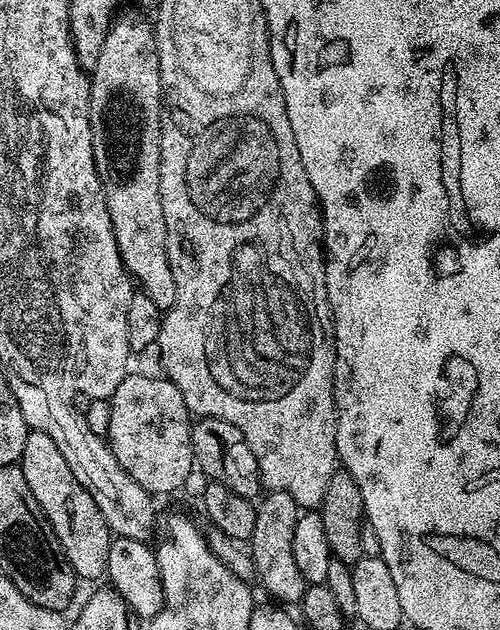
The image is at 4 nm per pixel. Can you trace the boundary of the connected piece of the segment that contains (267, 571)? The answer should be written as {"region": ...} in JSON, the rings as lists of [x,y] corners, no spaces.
{"region":[[[270,491],[256,504],[256,508],[255,529],[251,540],[256,582],[261,583],[266,593],[273,598],[270,600],[281,605],[300,604],[307,584],[303,573],[299,573],[299,568],[295,565],[295,552],[291,549],[291,540],[295,537],[295,521],[299,514],[297,502],[291,493]]]}

